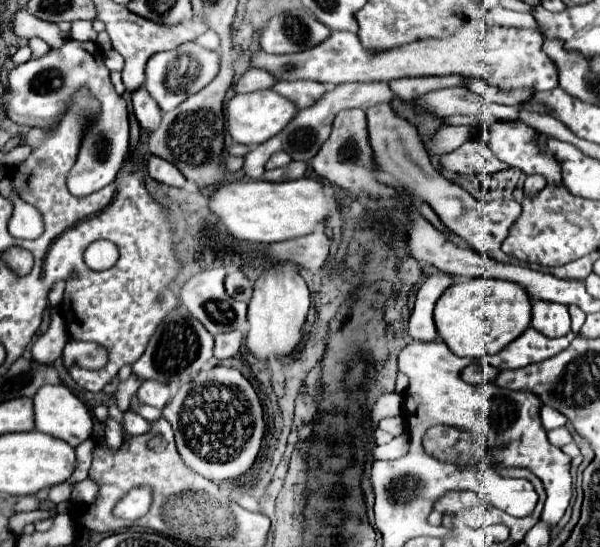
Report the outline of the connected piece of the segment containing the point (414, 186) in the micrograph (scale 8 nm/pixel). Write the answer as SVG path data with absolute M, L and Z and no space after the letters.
M374 105L368 109L368 131L370 131L370 143L374 149L374 159L378 163L378 169L390 173L404 189L410 193L422 197L440 217L442 225L448 227L448 231L462 241L466 241L472 249L482 253L484 257L512 263L512 257L504 255L500 245L508 237L510 227L518 219L522 205L518 201L480 201L474 199L468 191L462 187L446 181L430 163L426 149L418 137L418 131L412 123L398 117L390 105Z

